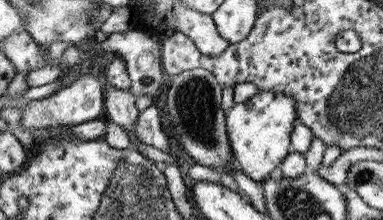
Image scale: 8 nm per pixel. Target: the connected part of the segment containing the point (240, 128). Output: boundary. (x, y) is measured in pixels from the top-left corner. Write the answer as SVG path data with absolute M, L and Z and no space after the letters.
M259 91L241 104L234 104L225 113L224 127L232 157L240 170L254 182L262 182L273 174L282 159L291 151L289 137L292 129L295 103L282 94Z

